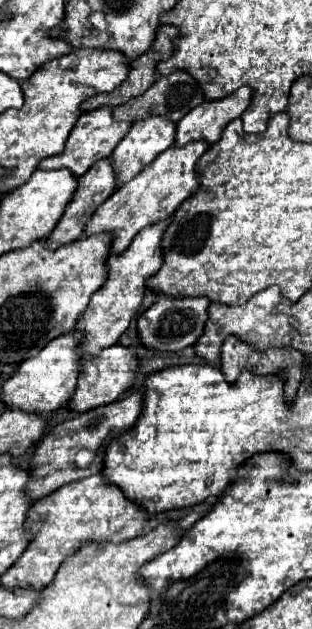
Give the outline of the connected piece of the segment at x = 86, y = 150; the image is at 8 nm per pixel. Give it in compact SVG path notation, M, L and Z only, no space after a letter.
M100 106L96 110L90 110L90 112L84 112L78 120L78 124L74 126L74 130L70 132L70 138L66 142L66 148L62 154L58 156L50 156L50 158L44 158L40 162L40 168L42 170L50 170L50 168L68 168L70 172L82 176L94 162L102 160L102 158L108 158L114 148L118 146L118 142L124 138L124 134L130 130L130 122L118 122L116 118L112 118L112 108L110 106Z

